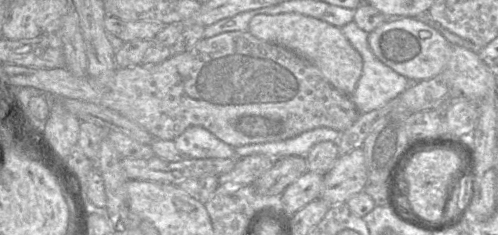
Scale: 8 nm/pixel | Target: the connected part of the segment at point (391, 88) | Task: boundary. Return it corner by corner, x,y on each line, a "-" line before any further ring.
355,21
344,25
341,30
363,60
362,74
350,96
360,114
385,106
407,89
407,78
374,55
368,44
369,33
360,29

